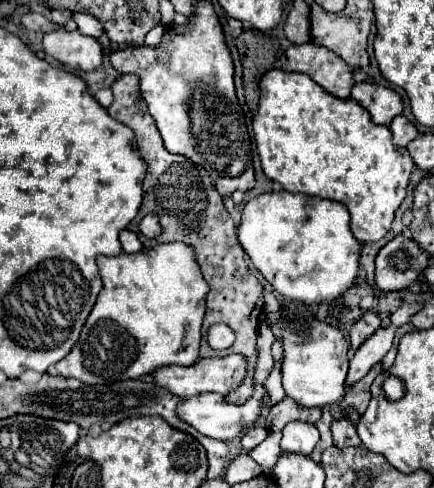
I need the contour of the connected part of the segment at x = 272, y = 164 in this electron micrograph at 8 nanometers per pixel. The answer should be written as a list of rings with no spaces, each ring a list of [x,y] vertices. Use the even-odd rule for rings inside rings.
[[[271,69],[261,79],[261,101],[253,119],[253,133],[263,173],[281,183],[285,191],[343,203],[351,215],[351,231],[361,243],[379,241],[391,229],[395,211],[407,195],[409,175],[415,163],[405,149],[399,151],[393,145],[391,131],[385,125],[375,125],[357,101],[335,101],[335,97],[327,97],[307,75]]]

